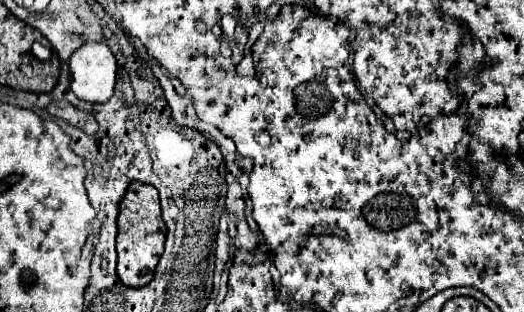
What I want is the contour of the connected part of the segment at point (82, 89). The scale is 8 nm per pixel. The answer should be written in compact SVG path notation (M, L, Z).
M85 43L71 59L71 91L89 103L107 103L115 93L117 63L105 43Z

